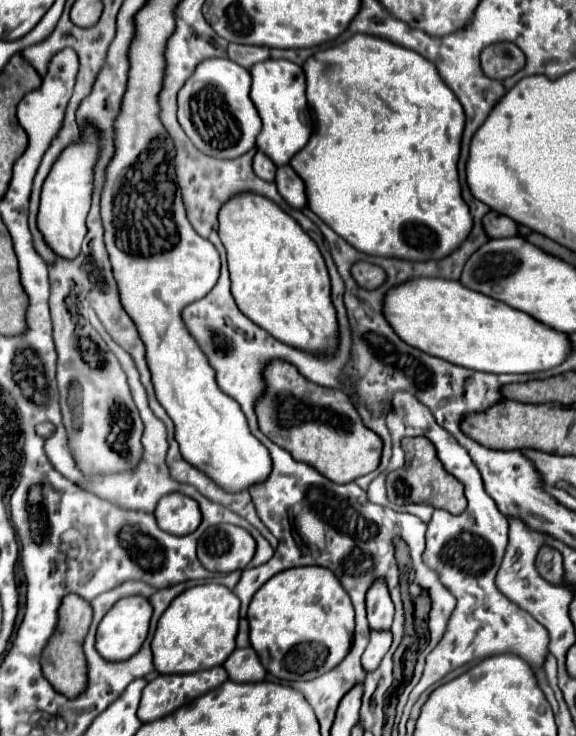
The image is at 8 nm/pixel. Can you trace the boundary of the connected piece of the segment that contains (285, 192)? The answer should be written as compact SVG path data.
M281 165L277 169L275 175L275 183L277 189L281 193L281 197L295 209L303 209L307 205L307 197L305 197L305 185L301 181L301 177L291 169L291 165Z

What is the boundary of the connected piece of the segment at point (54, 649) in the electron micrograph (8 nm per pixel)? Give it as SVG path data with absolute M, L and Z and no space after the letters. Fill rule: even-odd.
M67 595L59 609L59 625L55 635L49 639L43 655L41 655L41 667L45 679L53 685L53 689L67 699L75 699L87 689L87 659L83 653L83 641L89 631L93 619L93 609L89 601L85 601L79 595Z

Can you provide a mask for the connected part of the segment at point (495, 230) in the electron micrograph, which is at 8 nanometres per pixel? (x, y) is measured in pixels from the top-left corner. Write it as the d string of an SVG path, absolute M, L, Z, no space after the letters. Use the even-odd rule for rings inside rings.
M489 211L483 217L483 229L489 239L501 239L501 237L515 237L517 235L517 223L505 215L499 215L495 211Z

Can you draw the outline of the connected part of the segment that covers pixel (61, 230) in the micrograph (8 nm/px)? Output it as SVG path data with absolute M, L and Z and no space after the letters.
M87 127L85 133L77 143L71 143L61 157L55 161L49 177L45 179L43 193L41 193L41 205L39 205L39 215L37 215L37 229L41 231L47 247L57 257L63 259L75 259L79 255L83 237L87 233L85 227L85 217L91 207L91 191L93 191L93 165L97 161L97 129Z

